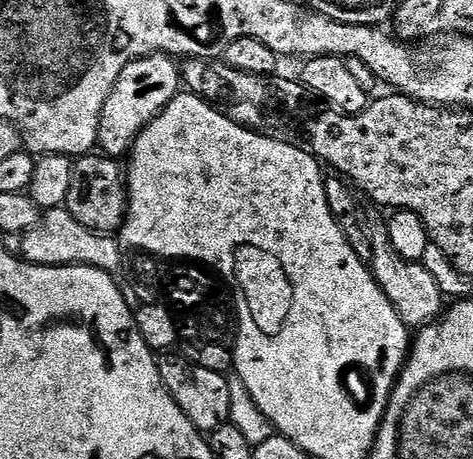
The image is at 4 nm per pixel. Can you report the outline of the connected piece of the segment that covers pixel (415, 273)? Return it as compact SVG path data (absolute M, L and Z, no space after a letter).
M374 223L371 231L373 233L372 274L383 290L383 294L387 294L391 306L395 306L405 327L410 330L420 330L426 324L433 323L442 315L443 297L439 282L435 282L435 278L431 278L431 270L427 270L424 263L401 257L392 246L384 223Z

